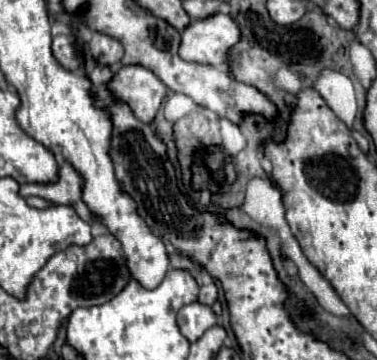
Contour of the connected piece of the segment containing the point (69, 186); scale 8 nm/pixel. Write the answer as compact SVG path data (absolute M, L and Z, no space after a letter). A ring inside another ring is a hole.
M64 163L60 167L56 183L48 183L48 185L28 183L28 185L20 185L20 195L22 197L36 195L36 197L42 197L42 199L46 199L46 201L50 201L54 205L56 203L58 205L70 205L86 223L94 225L94 223L98 223L98 217L82 201L82 187L84 187L82 175L70 163Z

